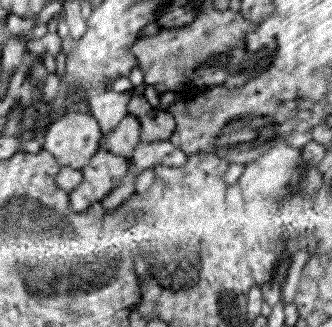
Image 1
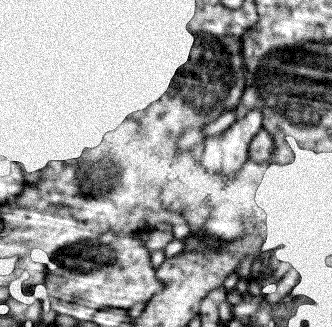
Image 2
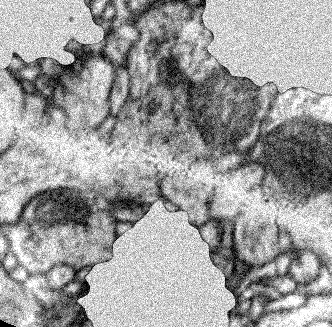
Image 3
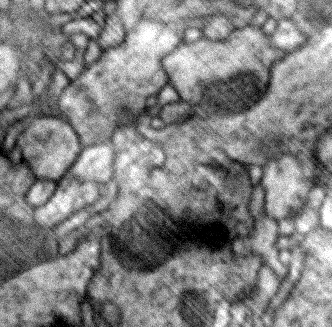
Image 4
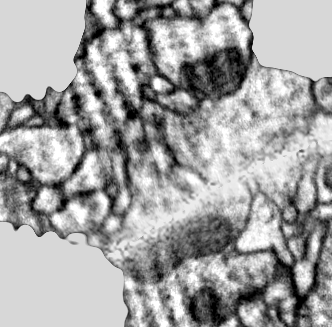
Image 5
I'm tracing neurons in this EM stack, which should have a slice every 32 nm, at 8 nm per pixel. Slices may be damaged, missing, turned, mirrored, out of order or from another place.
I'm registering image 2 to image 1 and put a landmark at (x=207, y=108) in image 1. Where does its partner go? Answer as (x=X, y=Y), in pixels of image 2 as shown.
(x=130, y=214)

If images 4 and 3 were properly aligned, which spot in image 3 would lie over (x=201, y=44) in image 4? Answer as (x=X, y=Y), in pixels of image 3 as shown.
(x=79, y=265)

